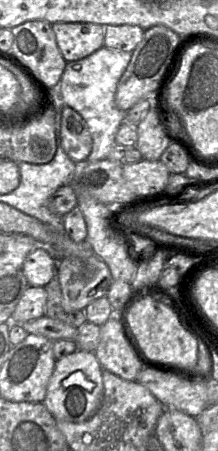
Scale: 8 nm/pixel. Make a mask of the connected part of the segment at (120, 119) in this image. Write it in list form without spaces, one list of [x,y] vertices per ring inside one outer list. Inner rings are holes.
[[[103,46],[89,56],[67,62],[59,82],[60,98],[74,108],[85,119],[93,140],[87,162],[96,162],[108,158],[108,153],[115,145],[115,137],[126,120],[126,112],[115,104],[118,82],[128,66],[132,52],[111,49]]]

